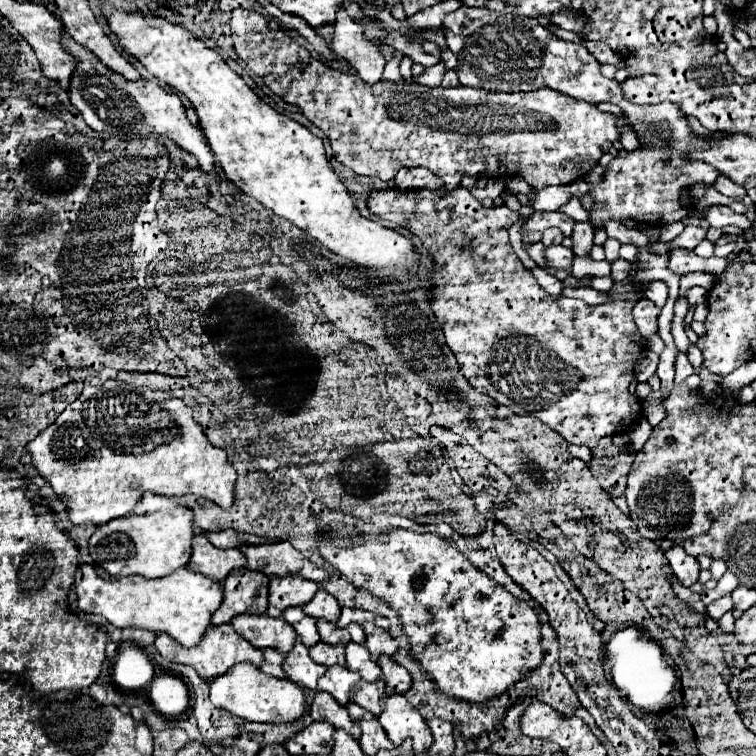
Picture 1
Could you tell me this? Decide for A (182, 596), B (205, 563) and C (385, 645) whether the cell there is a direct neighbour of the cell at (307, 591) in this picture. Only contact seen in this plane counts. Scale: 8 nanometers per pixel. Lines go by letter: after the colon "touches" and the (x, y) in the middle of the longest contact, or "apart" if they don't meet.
A: apart
B: apart
C: apart

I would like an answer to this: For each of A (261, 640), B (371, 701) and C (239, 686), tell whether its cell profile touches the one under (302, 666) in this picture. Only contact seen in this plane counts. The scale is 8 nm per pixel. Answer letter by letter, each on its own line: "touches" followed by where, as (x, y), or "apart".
A: touches (292, 646)
B: apart
C: touches (295, 682)

